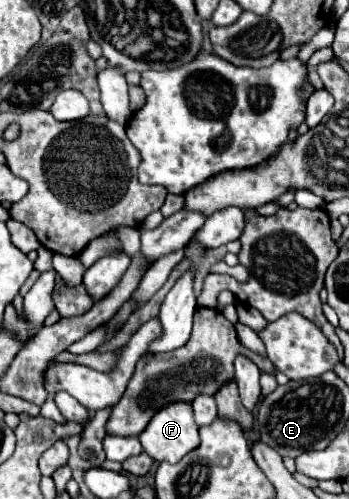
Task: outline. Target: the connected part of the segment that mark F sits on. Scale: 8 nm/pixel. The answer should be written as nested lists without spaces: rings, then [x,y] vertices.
[[[174,401],[156,411],[142,435],[138,437],[142,449],[152,459],[176,463],[180,457],[198,447],[198,425],[192,415],[192,405]]]

